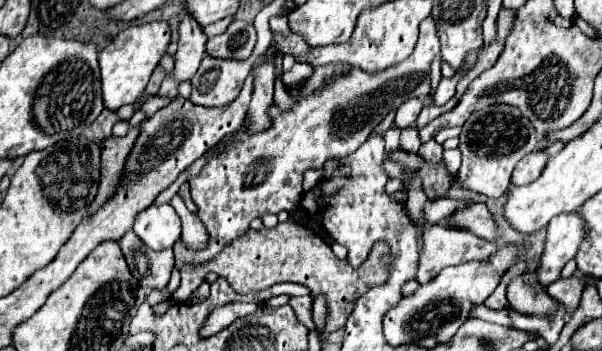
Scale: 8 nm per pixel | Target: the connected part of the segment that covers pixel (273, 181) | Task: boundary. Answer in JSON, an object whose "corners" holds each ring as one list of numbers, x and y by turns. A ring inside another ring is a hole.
{"corners":[[426,17,420,23,420,37,418,37,414,53,408,59,404,59,402,63,392,65,386,71,376,73,376,75,370,75,358,67,352,67,348,75,336,79,326,89,322,89,310,97,298,99,294,109,288,113,280,113,278,107,272,105,270,115,272,115,274,125,268,131,262,131,256,135,246,135,244,133,246,123,244,123,232,135,236,139,236,143,232,147,228,147,224,153,220,153,218,157,212,157,208,161,208,165,200,171,200,175,196,175,188,181,190,189,192,189,192,199,200,207,198,217,202,219,202,223,206,225,206,229,210,233,210,243,204,251,197,253,190,251,180,238,173,247,175,267,181,270,186,265,198,266,208,263,214,257,214,253,220,253,222,249,226,249,226,245,230,245,230,241,234,241,234,237,240,237,242,233,246,233,250,229,250,221,256,217,262,217,266,213,280,213,282,209,294,211,302,197,304,171,320,169,328,157,348,157,368,139,370,131,384,119,384,115,390,109,398,109,410,97,424,99,430,93,430,63,434,61,434,57,438,53,440,53,440,43,436,37,436,27,434,27,432,17],[256,177,262,177,262,181,256,183]]}

